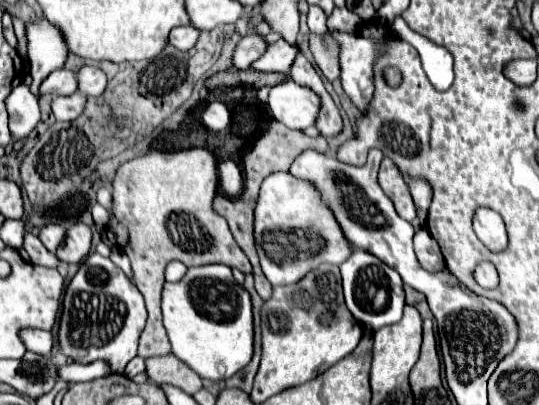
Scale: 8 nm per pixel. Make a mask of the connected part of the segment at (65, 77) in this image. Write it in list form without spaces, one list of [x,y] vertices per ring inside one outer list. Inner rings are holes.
[[[66,68],[52,72],[50,78],[46,78],[40,86],[40,94],[52,94],[52,96],[70,96],[76,90],[78,90],[76,74]]]

